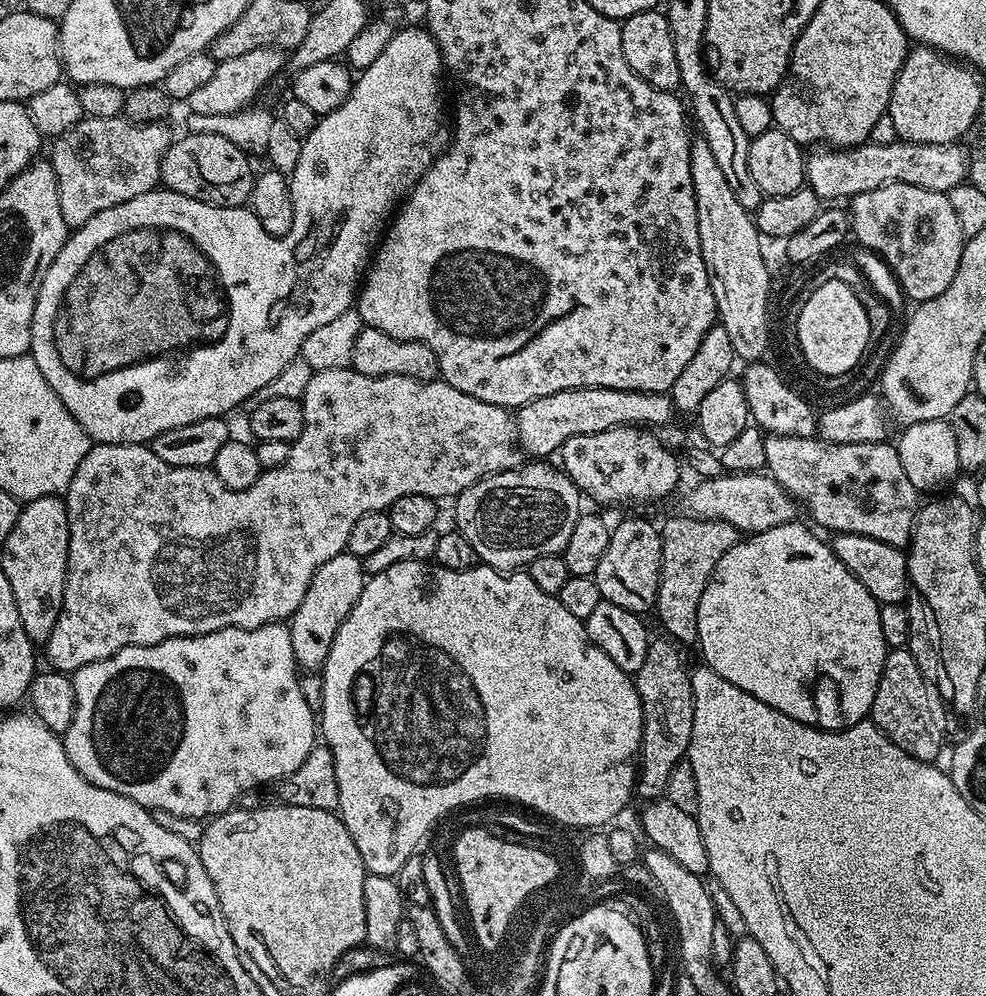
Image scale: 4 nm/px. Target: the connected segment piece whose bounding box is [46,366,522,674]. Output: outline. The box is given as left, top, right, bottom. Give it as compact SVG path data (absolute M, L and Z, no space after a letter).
M350 366L338 370L322 370L312 373L302 403L302 434L292 441L286 462L277 468L261 471L254 486L246 490L230 490L222 486L211 468L170 466L170 462L162 462L162 458L158 458L158 454L154 454L148 444L93 443L86 458L82 458L78 470L74 470L74 478L62 496L68 519L68 569L62 610L58 614L58 622L54 622L54 630L46 645L48 660L52 663L49 665L55 671L74 673L82 666L90 666L90 662L110 658L126 646L150 646L175 636L201 636L223 628L257 628L287 621L294 610L298 610L298 602L306 598L306 586L310 586L310 578L314 578L318 566L322 566L322 562L330 562L330 558L347 549L350 529L354 522L358 522L358 518L362 518L362 514L383 512L398 502L402 494L455 498L462 490L477 484L485 476L493 476L495 472L509 472L511 468L519 468L522 464L522 449L518 443L513 413L490 402L478 402L478 398L470 398L470 394L454 390L454 386L445 384L439 378L427 381L405 376L367 376L358 374Z

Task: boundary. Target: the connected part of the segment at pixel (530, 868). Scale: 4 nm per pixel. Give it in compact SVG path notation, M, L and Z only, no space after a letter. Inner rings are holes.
M468 832L468 836L456 837L452 848L452 863L460 895L472 932L476 940L492 952L504 940L504 935L513 927L514 909L520 904L524 892L532 892L543 878L540 876L540 852L528 852L528 848L515 848L512 844L500 844L484 832Z

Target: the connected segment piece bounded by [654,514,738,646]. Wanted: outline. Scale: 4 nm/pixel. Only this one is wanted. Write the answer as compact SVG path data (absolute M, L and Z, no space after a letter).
M681 514L672 516L660 528L662 538L662 570L654 616L660 619L667 635L677 645L695 645L698 634L698 602L702 602L702 590L714 574L714 566L722 559L722 554L736 544L738 533L730 522L703 520L697 516Z

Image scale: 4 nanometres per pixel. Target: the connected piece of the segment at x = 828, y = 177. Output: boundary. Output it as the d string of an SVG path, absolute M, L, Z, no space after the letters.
M902 139L895 140L890 146L871 142L858 144L855 148L816 146L806 156L806 184L824 202L844 202L866 190L893 182L906 182L910 186L948 194L952 188L969 179L970 155L964 146L960 142L919 144Z

